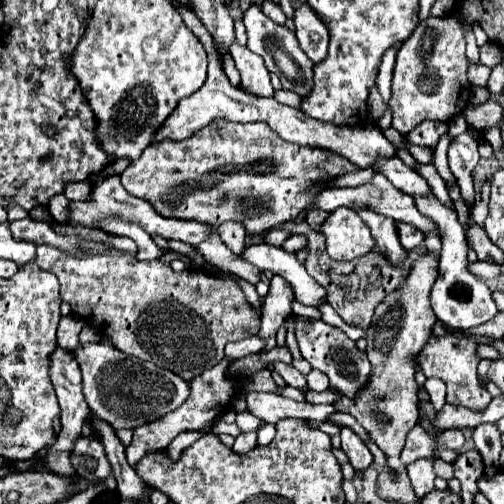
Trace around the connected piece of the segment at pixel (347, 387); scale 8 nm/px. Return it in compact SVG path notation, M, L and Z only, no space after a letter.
M296 318L294 326L296 326L296 340L298 340L304 360L308 360L312 364L312 368L324 372L330 378L330 386L334 390L338 390L340 394L344 394L348 398L358 396L358 392L364 388L364 384L368 384L368 378L372 374L368 356L364 352L360 352L356 348L356 344L340 328L328 326L322 320Z

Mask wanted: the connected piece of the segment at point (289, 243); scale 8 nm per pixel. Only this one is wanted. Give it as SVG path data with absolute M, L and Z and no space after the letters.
M290 236L282 245L287 252L296 254L300 248L306 246L306 238L304 236Z

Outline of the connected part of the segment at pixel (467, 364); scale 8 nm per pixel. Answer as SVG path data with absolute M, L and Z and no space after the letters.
M454 334L446 336L430 336L426 342L426 348L422 348L420 356L416 356L416 364L420 364L420 370L426 374L426 378L440 378L448 386L446 402L454 406L466 406L470 410L484 410L492 396L478 384L476 378L476 366L480 362L480 356L476 354L478 342L470 338L460 338Z

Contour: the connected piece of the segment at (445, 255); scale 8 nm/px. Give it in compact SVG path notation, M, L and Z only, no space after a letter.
M426 194L426 196L414 196L414 204L418 208L418 212L424 212L426 216L430 216L430 220L434 220L434 224L438 224L440 230L440 240L442 240L442 252L440 252L440 266L438 266L438 280L432 288L432 308L436 312L436 318L440 322L444 322L446 326L452 328L474 328L480 326L488 320L492 320L498 314L496 302L492 298L492 290L486 286L484 278L478 278L470 272L468 268L468 242L464 236L464 230L456 218L456 212L452 208L448 208L446 204L442 204L434 194Z

